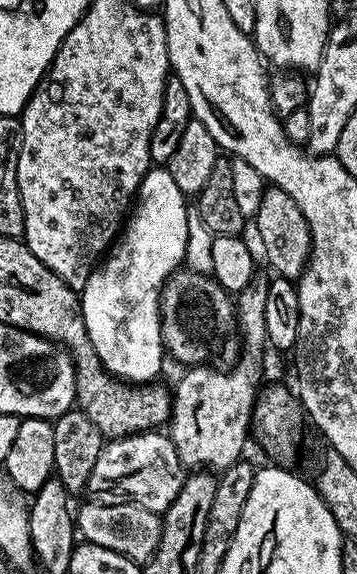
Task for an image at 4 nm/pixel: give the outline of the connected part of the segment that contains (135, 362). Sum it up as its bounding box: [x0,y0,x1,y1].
[79,166,190,385]

